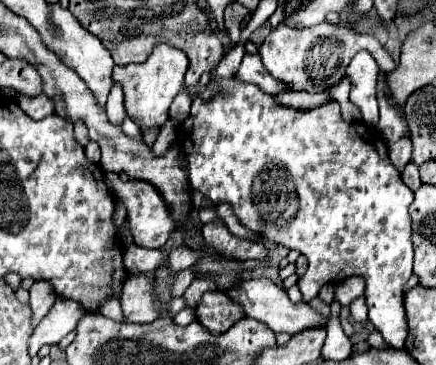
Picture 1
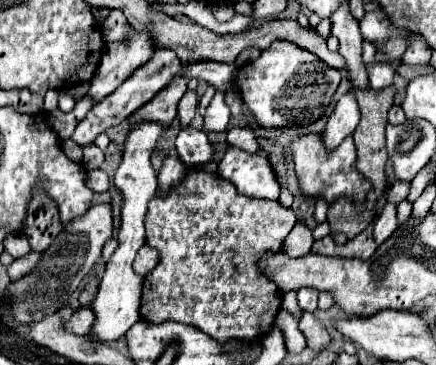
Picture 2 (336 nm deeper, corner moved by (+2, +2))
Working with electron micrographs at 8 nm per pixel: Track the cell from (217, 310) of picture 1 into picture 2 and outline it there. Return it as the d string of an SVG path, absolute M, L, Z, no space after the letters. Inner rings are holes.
M187 168L183 180L181 180L179 184L175 184L175 186L169 190L169 194L163 196L163 194L157 190L155 196L153 196L151 202L149 202L149 210L147 210L147 216L145 216L145 244L149 244L151 248L157 250L159 262L157 262L157 266L143 278L143 296L141 296L141 310L139 310L141 318L143 318L145 322L151 322L151 324L161 324L161 322L169 322L169 320L171 320L171 322L181 322L181 324L191 324L191 326L199 328L201 332L209 334L209 336L211 336L213 340L217 340L217 342L229 342L229 340L241 340L241 342L249 342L249 344L259 342L259 340L261 340L265 334L269 334L271 328L275 326L275 318L277 318L277 312L279 312L281 300L283 300L283 298L281 298L281 296L283 296L281 290L273 284L273 280L269 280L269 278L261 272L259 262L261 262L261 258L263 258L267 252L277 254L277 252L283 250L283 240L287 238L287 234L289 234L291 228L295 226L295 222L297 222L297 216L295 216L295 212L293 212L291 208L285 208L285 206L281 206L279 202L273 202L273 200L259 200L259 198L243 196L243 194L237 192L237 188L235 188L229 180L221 178L219 174L211 174L211 172L203 170L203 168Z

